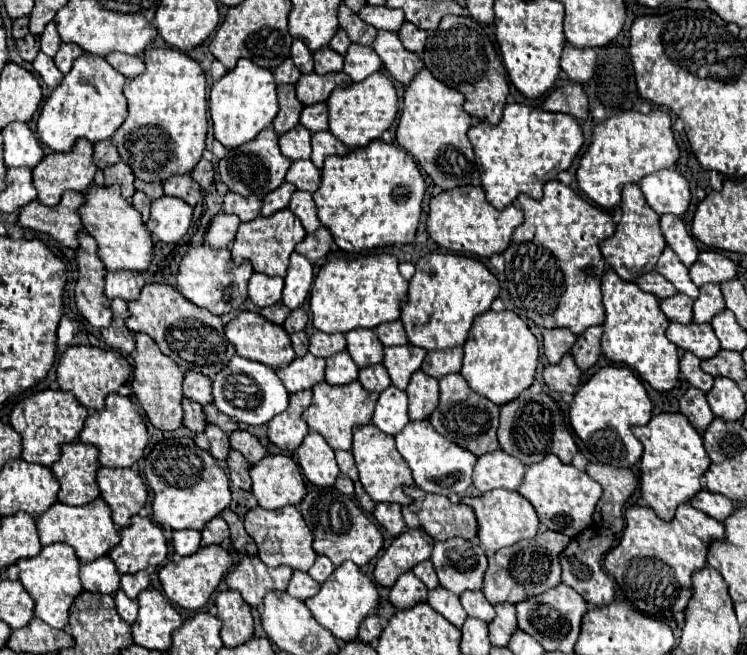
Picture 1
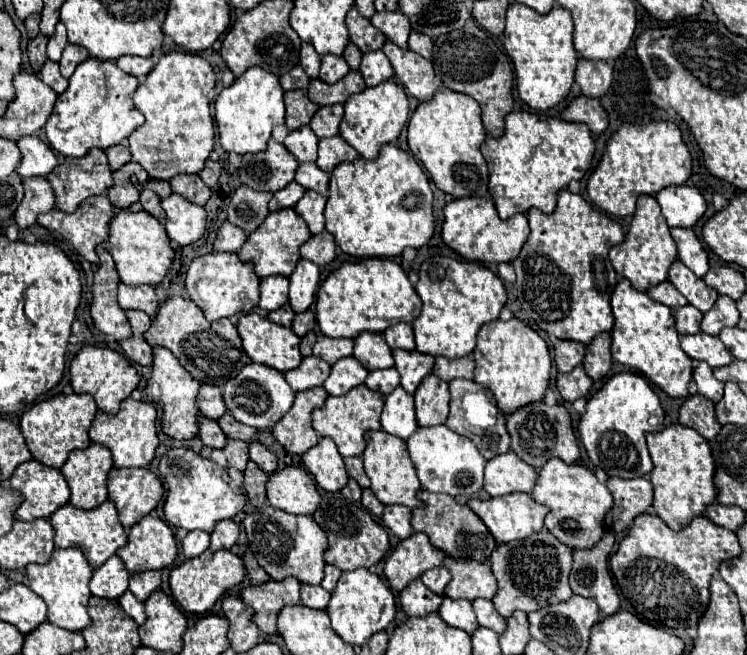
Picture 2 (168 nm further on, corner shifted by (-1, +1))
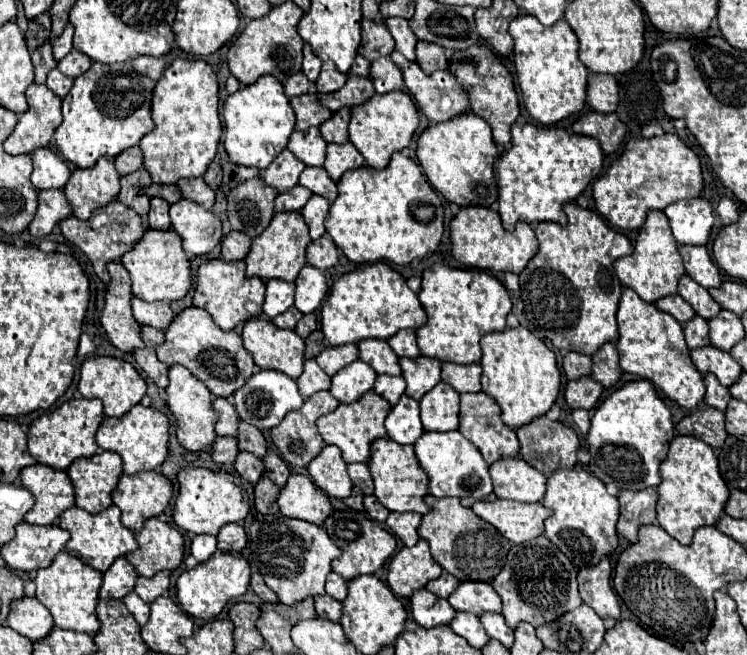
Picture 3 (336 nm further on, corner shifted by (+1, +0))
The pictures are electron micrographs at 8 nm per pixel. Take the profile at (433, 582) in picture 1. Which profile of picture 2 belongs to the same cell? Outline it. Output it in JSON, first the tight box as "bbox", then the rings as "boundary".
{"bbox":[421,566,451,594],"boundary":[[[439,566],[439,568],[433,568],[433,570],[427,570],[427,574],[421,576],[421,582],[431,588],[435,594],[443,594],[443,588],[447,586],[447,582],[451,580],[451,572],[445,568],[445,566]]]}

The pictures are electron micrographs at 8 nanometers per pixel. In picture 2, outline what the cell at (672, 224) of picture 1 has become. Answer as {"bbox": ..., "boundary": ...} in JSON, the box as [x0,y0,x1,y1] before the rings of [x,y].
{"bbox":[671,228,709,278],"boundary":[[[671,228],[671,236],[677,242],[679,260],[683,260],[683,264],[689,270],[693,270],[699,278],[703,278],[709,268],[709,256],[707,256],[703,244],[699,242],[699,238],[695,236],[695,232],[683,230],[683,228]]]}

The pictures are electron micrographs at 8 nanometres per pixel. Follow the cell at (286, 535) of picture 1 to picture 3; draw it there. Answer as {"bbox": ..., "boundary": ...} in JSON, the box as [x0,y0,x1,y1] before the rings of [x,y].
{"bbox":[249,515,341,605],"boundary":[[[263,515],[261,519],[255,519],[249,527],[249,549],[267,587],[271,587],[285,605],[293,605],[305,597],[323,595],[331,561],[341,555],[341,549],[329,539],[323,527],[285,515]]]}

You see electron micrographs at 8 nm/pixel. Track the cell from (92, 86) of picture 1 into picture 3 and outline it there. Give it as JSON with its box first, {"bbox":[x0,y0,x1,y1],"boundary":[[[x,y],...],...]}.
{"bbox":[55,63,153,167],"boundary":[[[93,63],[85,75],[73,81],[71,91],[63,97],[63,123],[55,129],[57,151],[77,167],[93,167],[101,155],[115,157],[121,151],[137,145],[141,137],[153,129],[149,117],[149,103],[153,83],[149,77],[129,71],[111,69],[103,63]]]}

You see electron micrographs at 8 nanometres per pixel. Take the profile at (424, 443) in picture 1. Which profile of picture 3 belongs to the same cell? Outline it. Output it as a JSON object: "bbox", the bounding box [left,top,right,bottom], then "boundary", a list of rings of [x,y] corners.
{"bbox":[415,431,491,499],"boundary":[[[425,431],[415,447],[419,465],[429,475],[429,493],[435,497],[473,497],[485,499],[491,491],[489,465],[477,451],[477,447],[465,439],[459,431]]]}

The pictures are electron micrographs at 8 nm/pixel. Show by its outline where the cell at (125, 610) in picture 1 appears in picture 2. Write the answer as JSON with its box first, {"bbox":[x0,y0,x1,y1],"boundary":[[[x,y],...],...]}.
{"bbox":[119,590,145,624],"boundary":[[[129,590],[119,598],[119,604],[123,606],[123,610],[137,622],[137,624],[143,624],[145,622],[145,606],[143,606],[143,602],[139,602],[137,598],[135,598],[135,594],[131,594]]]}

